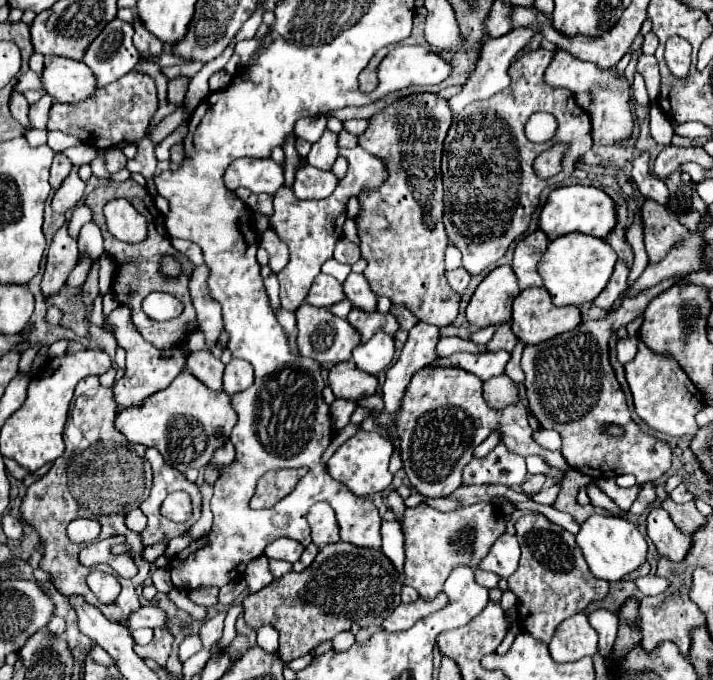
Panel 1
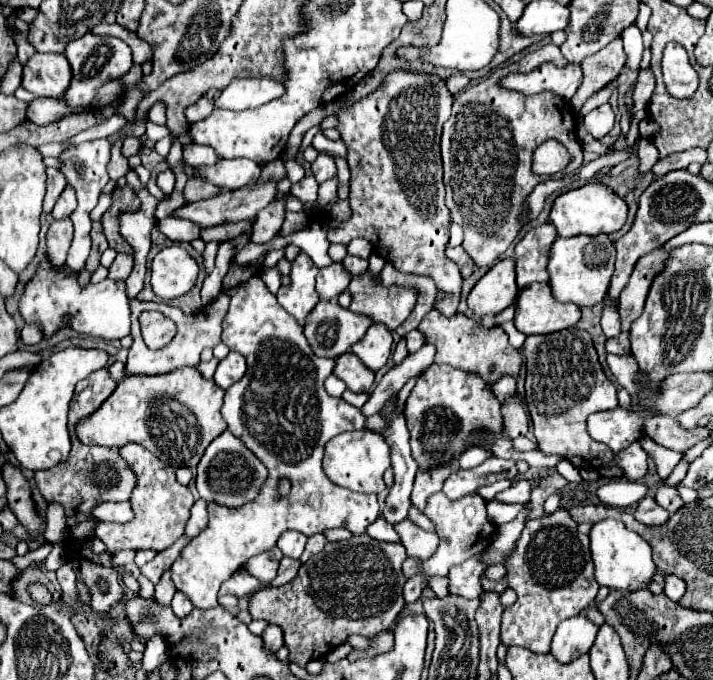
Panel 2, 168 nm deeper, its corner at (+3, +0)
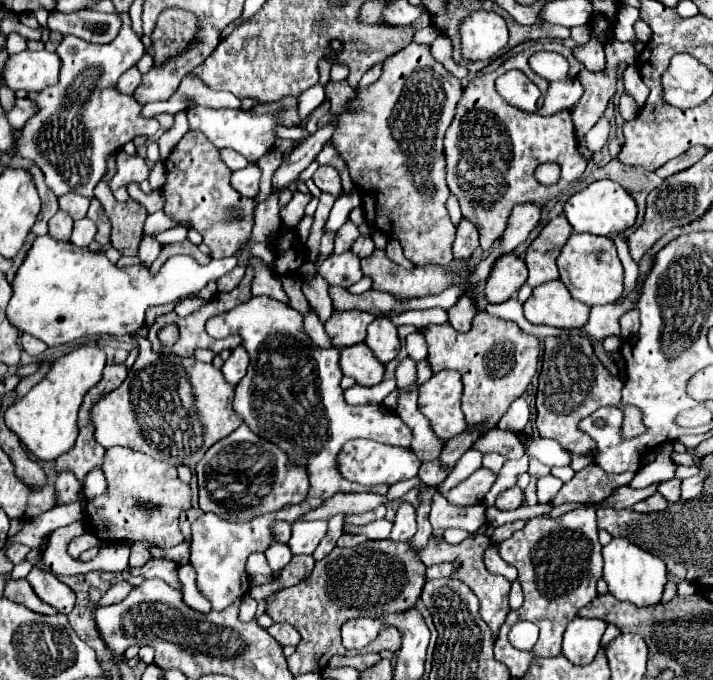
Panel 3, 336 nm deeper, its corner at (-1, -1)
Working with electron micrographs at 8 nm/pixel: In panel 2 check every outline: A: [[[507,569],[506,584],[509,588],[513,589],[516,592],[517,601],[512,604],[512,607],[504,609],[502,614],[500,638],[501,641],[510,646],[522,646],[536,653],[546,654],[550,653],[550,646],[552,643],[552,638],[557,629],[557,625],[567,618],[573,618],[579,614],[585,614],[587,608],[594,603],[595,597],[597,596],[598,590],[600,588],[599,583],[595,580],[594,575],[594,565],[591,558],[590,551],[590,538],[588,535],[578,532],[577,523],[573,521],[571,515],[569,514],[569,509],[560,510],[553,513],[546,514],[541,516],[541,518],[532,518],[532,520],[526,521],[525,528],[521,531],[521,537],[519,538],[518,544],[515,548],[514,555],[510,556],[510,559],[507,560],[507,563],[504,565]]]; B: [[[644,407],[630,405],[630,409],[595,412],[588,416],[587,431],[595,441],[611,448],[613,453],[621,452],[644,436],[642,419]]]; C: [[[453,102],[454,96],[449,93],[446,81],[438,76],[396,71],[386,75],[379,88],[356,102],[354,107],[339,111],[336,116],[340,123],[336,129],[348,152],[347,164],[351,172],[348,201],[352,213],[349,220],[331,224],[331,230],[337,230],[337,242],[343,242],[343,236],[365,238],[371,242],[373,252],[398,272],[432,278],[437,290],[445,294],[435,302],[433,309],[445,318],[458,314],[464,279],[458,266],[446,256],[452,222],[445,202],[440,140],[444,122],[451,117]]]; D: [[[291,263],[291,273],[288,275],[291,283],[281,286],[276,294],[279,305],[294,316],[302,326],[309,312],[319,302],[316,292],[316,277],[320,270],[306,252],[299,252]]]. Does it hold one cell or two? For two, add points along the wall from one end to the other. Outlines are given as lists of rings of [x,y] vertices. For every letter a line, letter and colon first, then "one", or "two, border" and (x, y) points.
A: one
B: one
C: one
D: one

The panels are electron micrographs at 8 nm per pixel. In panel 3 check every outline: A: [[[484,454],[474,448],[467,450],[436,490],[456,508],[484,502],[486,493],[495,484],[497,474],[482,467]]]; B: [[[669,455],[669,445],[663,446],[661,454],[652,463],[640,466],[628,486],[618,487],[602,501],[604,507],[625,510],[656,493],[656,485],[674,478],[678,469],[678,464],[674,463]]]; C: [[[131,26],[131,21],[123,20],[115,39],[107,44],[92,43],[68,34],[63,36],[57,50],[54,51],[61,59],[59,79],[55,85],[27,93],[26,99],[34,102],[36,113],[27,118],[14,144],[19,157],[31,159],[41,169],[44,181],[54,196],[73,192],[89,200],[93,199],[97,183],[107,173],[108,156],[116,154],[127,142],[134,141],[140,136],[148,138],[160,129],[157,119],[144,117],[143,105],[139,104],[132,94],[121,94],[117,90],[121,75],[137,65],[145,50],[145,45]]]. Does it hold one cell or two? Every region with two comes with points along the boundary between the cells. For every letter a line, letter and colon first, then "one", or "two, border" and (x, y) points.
A: two, border (481, 466), (453, 486), (446, 495)
B: two, border (628, 485), (630, 488), (655, 485)
C: one

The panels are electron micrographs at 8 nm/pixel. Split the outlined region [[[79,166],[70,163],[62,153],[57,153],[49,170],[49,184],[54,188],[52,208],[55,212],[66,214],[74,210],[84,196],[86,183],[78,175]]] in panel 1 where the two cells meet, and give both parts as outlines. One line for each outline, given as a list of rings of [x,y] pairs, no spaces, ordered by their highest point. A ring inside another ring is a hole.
[[[57,153],[49,170],[50,187],[54,188],[54,190],[58,190],[62,185],[62,182],[70,175],[72,168],[73,164],[70,163],[70,160],[67,160],[66,156],[63,156],[62,153]]]
[[[73,165],[70,175],[62,182],[58,190],[55,190],[52,198],[52,208],[55,212],[66,214],[69,210],[74,210],[84,196],[86,183],[78,175],[79,166]]]

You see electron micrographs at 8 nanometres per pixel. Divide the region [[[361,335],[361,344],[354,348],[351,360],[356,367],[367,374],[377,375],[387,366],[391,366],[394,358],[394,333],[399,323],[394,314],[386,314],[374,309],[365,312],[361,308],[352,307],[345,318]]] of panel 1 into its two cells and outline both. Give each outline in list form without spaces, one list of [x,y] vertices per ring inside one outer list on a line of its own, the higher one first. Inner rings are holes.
[[[352,307],[345,320],[348,320],[354,328],[358,329],[361,343],[370,340],[377,332],[394,335],[399,329],[398,320],[391,311],[383,314],[377,309],[372,312],[365,312],[361,308]]]
[[[377,332],[364,343],[354,348],[351,360],[356,367],[367,374],[377,375],[387,366],[391,366],[394,358],[393,335]]]

